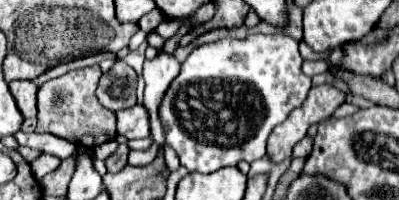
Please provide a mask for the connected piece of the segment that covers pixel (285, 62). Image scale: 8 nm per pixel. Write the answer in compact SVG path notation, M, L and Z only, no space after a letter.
M282 33L250 35L248 39L222 39L194 49L184 61L176 81L170 85L164 105L160 105L166 143L178 153L180 163L188 171L212 173L226 165L238 165L240 161L252 163L254 159L264 157L266 139L272 129L280 125L292 109L304 103L312 87L310 79L302 73L302 61L298 41Z

